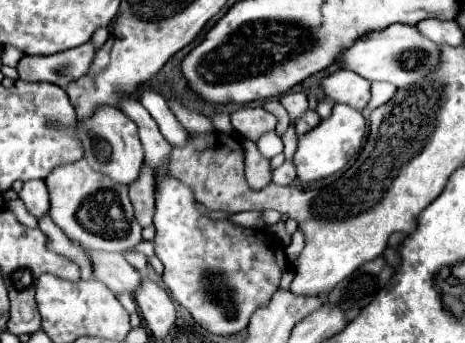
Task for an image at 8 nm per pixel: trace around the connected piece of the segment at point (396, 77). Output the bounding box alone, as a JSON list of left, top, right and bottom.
[339,23,441,87]

